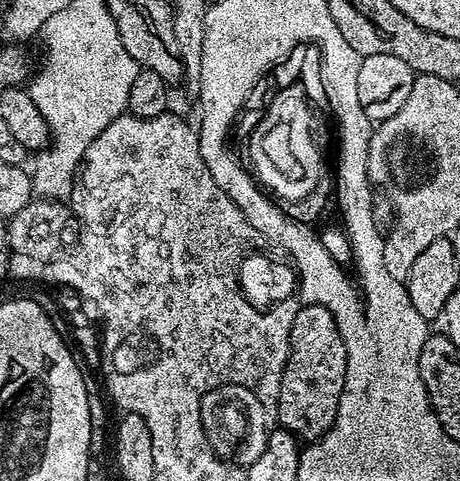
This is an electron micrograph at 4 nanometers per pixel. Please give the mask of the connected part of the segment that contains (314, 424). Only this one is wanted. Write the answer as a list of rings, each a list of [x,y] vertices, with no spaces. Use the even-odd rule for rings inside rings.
[[[302,304],[297,310],[295,323],[291,323],[291,331],[289,332],[289,362],[285,365],[283,379],[279,387],[279,399],[275,410],[276,424],[300,440],[309,443],[316,441],[335,423],[339,395],[343,394],[346,375],[347,350],[339,331],[336,329],[333,314],[327,307]]]

